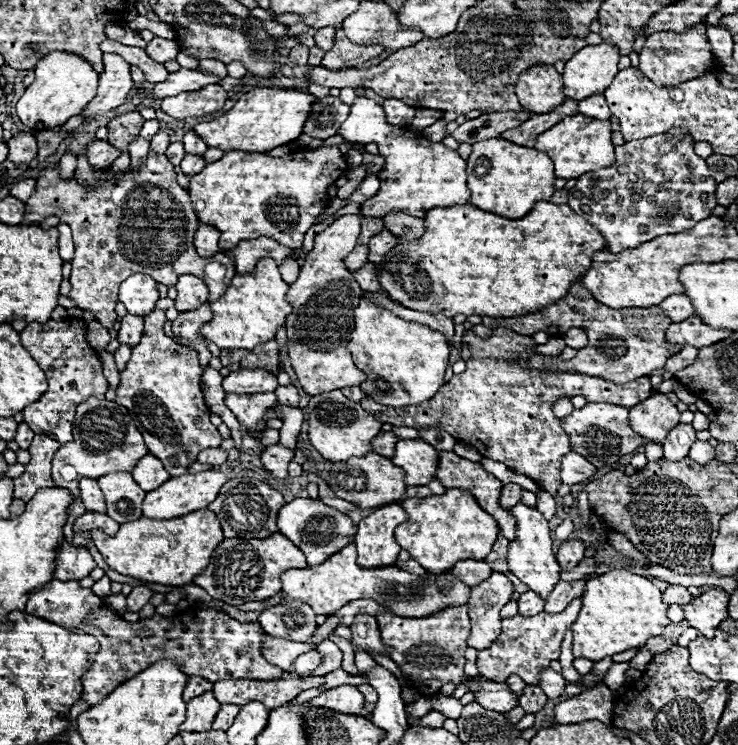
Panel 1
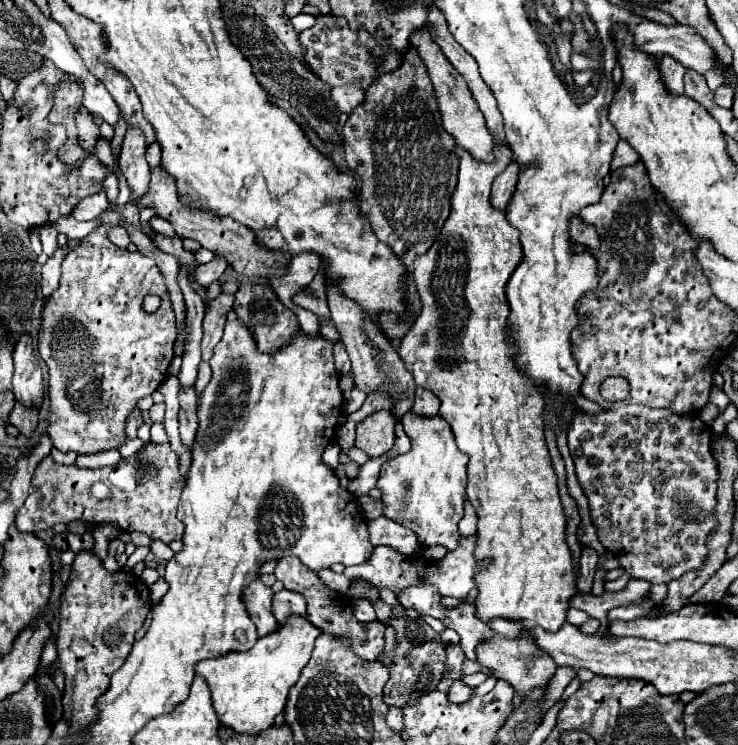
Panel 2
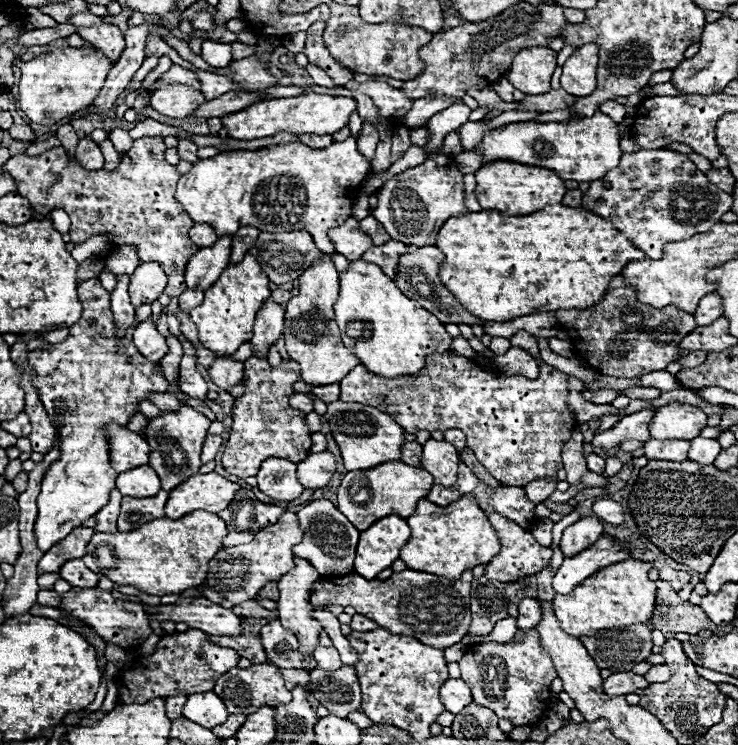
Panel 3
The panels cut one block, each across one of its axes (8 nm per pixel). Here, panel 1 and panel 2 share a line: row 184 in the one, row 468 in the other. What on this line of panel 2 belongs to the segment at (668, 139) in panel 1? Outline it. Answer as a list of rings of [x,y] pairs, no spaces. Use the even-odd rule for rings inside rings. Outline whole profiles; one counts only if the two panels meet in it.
[[[618,404],[610,410],[602,410],[598,414],[590,414],[584,410],[578,410],[576,416],[572,418],[570,426],[568,426],[568,448],[576,466],[576,476],[580,482],[582,492],[588,498],[588,506],[590,506],[590,516],[592,516],[592,524],[598,530],[598,540],[600,544],[610,550],[614,554],[614,558],[620,562],[620,568],[624,568],[630,576],[634,578],[642,578],[650,584],[668,584],[670,580],[676,580],[680,576],[684,576],[690,570],[700,570],[708,548],[706,548],[706,538],[712,534],[712,530],[718,528],[716,524],[716,482],[718,482],[718,470],[716,470],[716,460],[710,454],[710,438],[712,438],[712,430],[696,416],[696,414],[674,414],[672,410],[664,410],[664,408],[648,408],[648,406],[640,406],[640,404]]]

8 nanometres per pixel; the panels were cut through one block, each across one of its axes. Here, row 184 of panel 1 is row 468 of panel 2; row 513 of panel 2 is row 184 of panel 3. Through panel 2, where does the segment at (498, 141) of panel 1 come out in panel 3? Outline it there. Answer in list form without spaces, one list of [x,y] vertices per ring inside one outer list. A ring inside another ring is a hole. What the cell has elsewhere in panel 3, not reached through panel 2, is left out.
[[[494,160],[476,172],[474,194],[484,210],[496,210],[504,216],[524,216],[542,210],[544,206],[560,204],[562,196],[566,194],[566,186],[564,180],[560,180],[560,176],[548,168],[536,168],[512,160]]]

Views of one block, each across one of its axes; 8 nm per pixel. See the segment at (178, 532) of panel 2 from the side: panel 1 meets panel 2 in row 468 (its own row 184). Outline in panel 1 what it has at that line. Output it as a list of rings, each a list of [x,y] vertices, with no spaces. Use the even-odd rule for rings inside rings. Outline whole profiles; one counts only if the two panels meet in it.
[[[148,152],[148,156],[142,160],[138,168],[130,168],[128,172],[120,176],[108,176],[104,174],[100,184],[86,186],[80,184],[76,178],[60,178],[58,176],[58,162],[46,166],[40,176],[36,178],[36,188],[32,196],[26,202],[26,214],[24,220],[30,224],[38,224],[48,216],[58,216],[60,222],[70,224],[72,234],[74,234],[74,258],[72,258],[72,274],[70,274],[70,284],[72,290],[68,298],[76,304],[76,308],[86,310],[98,320],[104,328],[112,330],[112,324],[116,322],[116,292],[120,286],[120,280],[126,280],[132,276],[132,272],[144,272],[150,274],[156,282],[164,286],[174,286],[180,274],[194,274],[202,278],[208,284],[210,290],[210,302],[220,296],[230,286],[230,280],[236,274],[234,260],[228,254],[216,254],[212,258],[202,258],[194,250],[192,236],[200,222],[196,220],[196,214],[192,210],[190,196],[184,188],[178,186],[176,182],[176,172],[174,166],[168,162],[164,154],[158,152]]]

